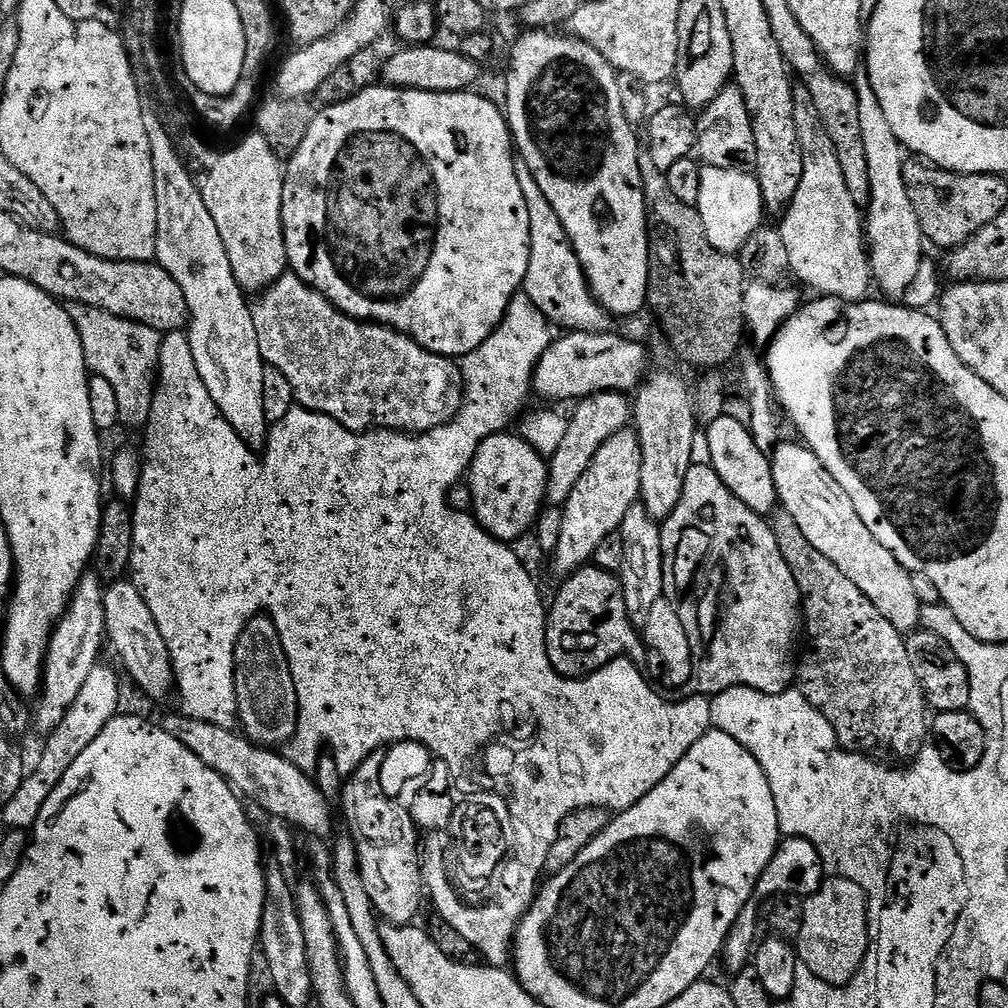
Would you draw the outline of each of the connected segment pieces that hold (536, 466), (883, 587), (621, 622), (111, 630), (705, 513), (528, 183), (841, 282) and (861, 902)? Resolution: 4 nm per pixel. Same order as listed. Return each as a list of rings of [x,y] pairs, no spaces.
[[[507,431],[486,438],[486,442],[478,446],[478,454],[474,454],[472,466],[466,473],[466,482],[472,487],[474,494],[471,515],[475,516],[480,527],[485,528],[492,537],[505,542],[516,542],[512,540],[533,531],[548,495],[548,460],[541,456],[538,450],[534,450],[534,446],[530,446],[530,442],[526,442],[523,435],[512,435],[511,431]]]
[[[780,442],[770,453],[779,507],[798,522],[806,542],[820,554],[826,554],[826,558],[830,558],[830,562],[834,562],[834,566],[838,566],[838,570],[842,570],[842,574],[846,574],[846,578],[878,606],[882,618],[899,632],[915,631],[919,627],[922,605],[918,594],[914,594],[912,573],[900,565],[898,558],[894,558],[870,530],[866,530],[866,522],[858,518],[854,502],[850,502],[846,490],[830,478],[830,470],[818,462],[818,454],[810,451],[803,442],[795,443]]]
[[[585,566],[577,568],[565,580],[568,581],[561,586],[560,593],[550,600],[544,629],[544,645],[556,673],[583,678],[625,654],[633,664],[643,665],[644,641],[626,614],[626,598],[622,598],[619,575]]]
[[[128,578],[113,580],[104,589],[104,605],[107,643],[124,663],[129,678],[152,700],[164,700],[171,692],[173,695],[176,675],[170,650],[166,646],[166,638],[162,638],[162,630],[158,630],[158,622],[154,622],[154,614],[150,614],[150,606],[146,606],[146,598],[142,598],[140,587]]]
[[[693,464],[686,474],[686,486],[682,486],[682,497],[665,521],[661,523],[663,550],[663,597],[678,610],[678,619],[686,630],[686,638],[690,638],[692,651],[692,683],[691,691],[697,696],[709,698],[717,696],[731,688],[753,688],[762,694],[782,694],[793,687],[798,667],[796,639],[802,636],[802,605],[798,582],[794,582],[794,574],[790,574],[790,566],[786,566],[786,558],[782,558],[782,550],[778,550],[778,538],[774,538],[772,525],[765,517],[759,516],[750,506],[746,506],[718,478],[711,464]]]
[[[517,163],[516,173],[522,186],[522,198],[526,198],[526,210],[530,210],[530,262],[522,290],[530,302],[534,302],[534,306],[546,314],[549,324],[557,329],[564,328],[560,330],[568,332],[609,331],[610,314],[593,296],[578,262],[578,254],[572,248],[562,222],[558,222],[558,214],[554,214],[554,206],[550,206],[546,194],[542,194],[538,182],[534,182],[530,166]]]
[[[803,86],[793,87],[794,126],[798,126],[798,142],[802,146],[804,173],[802,182],[798,182],[798,190],[788,207],[782,213],[784,221],[778,224],[782,234],[782,242],[786,246],[786,254],[790,258],[791,275],[797,276],[804,284],[813,288],[813,293],[820,296],[837,296],[839,300],[859,302],[869,295],[874,288],[872,261],[866,251],[866,220],[862,215],[861,205],[850,198],[850,190],[846,190],[846,178],[842,178],[842,165],[838,163],[838,150],[834,142],[826,134],[822,126],[822,118],[818,118],[818,109],[814,106],[814,98],[810,98],[810,90]]]
[[[832,876],[804,900],[802,928],[794,939],[794,947],[799,963],[805,964],[810,974],[822,978],[822,982],[841,986],[850,983],[868,958],[869,943],[868,899],[858,882]]]

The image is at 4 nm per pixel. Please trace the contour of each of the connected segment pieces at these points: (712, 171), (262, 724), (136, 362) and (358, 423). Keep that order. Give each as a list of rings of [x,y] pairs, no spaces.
[[[722,166],[702,167],[702,186],[698,190],[698,202],[694,205],[700,212],[702,226],[706,226],[706,238],[714,250],[739,254],[742,246],[765,223],[766,209],[762,190],[751,171],[722,170]]]
[[[263,614],[244,627],[236,647],[236,693],[239,727],[253,744],[273,750],[287,745],[298,726],[298,694],[290,674],[290,662],[274,622]]]
[[[68,304],[67,309],[82,338],[89,373],[92,376],[106,378],[106,382],[114,386],[114,394],[118,394],[120,424],[123,427],[143,429],[150,418],[154,393],[156,393],[161,333],[145,324],[111,316],[109,312],[85,304]]]
[[[289,270],[283,276],[279,276],[268,288],[255,297],[251,305],[254,318],[254,330],[258,333],[258,350],[262,354],[265,365],[269,368],[282,370],[286,374],[286,382],[290,382],[290,390],[294,390],[294,398],[299,407],[307,408],[309,412],[326,414],[334,418],[337,424],[346,426],[351,432],[367,432],[369,430],[391,430],[393,432],[429,432],[443,424],[451,424],[464,405],[464,386],[460,379],[460,369],[455,359],[439,356],[430,350],[426,350],[418,342],[414,342],[406,334],[395,332],[393,328],[387,328],[384,324],[374,324],[366,320],[355,320],[347,316],[342,310],[338,310],[317,288],[313,288]]]

